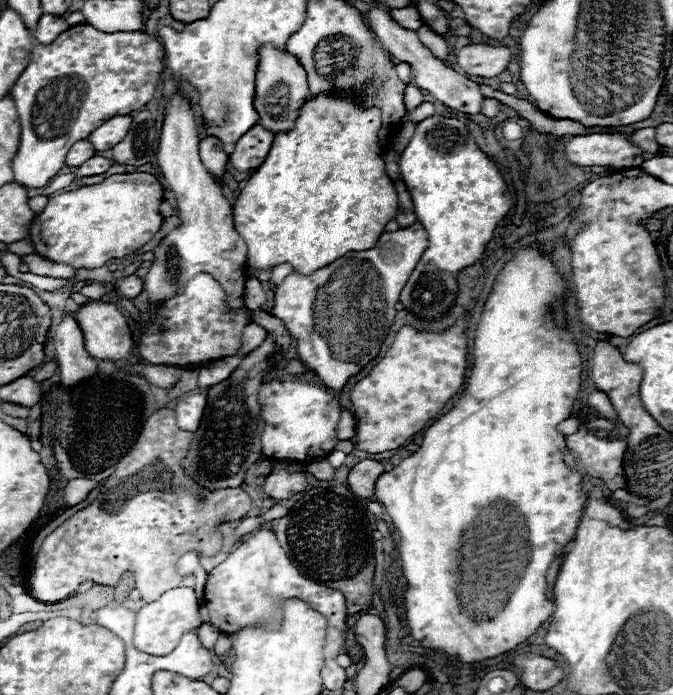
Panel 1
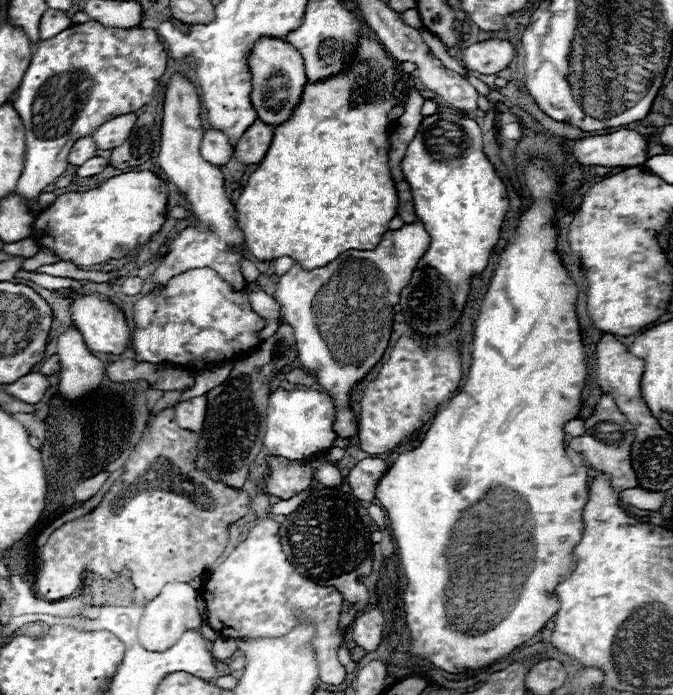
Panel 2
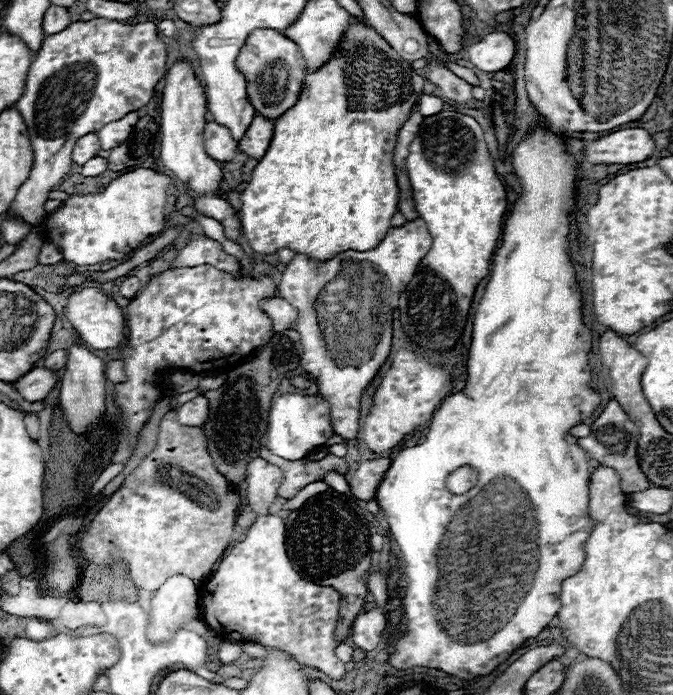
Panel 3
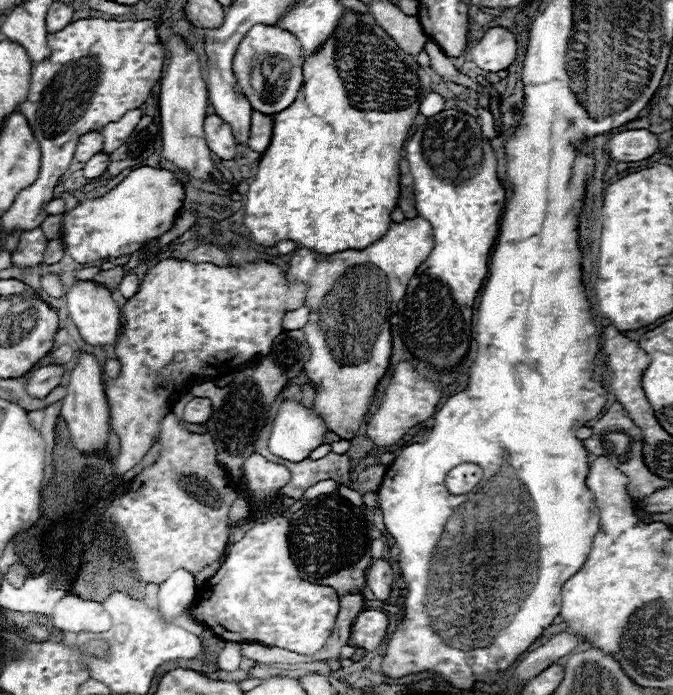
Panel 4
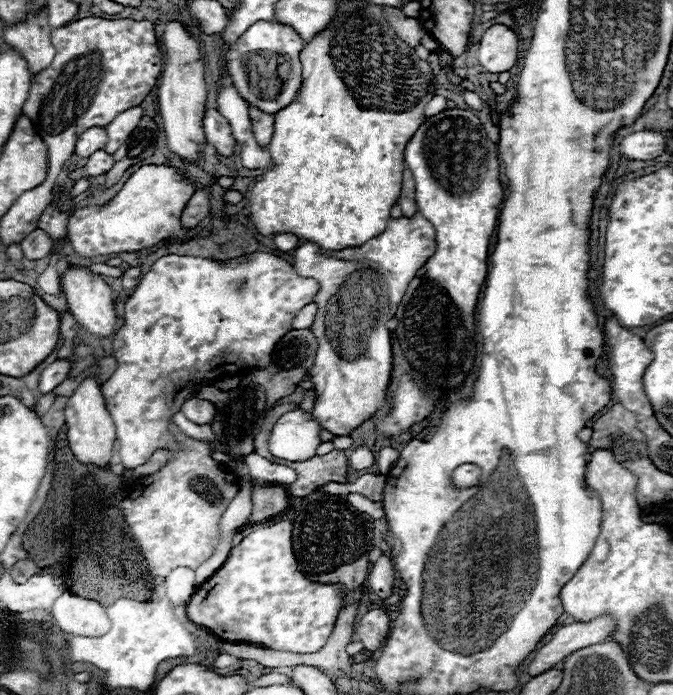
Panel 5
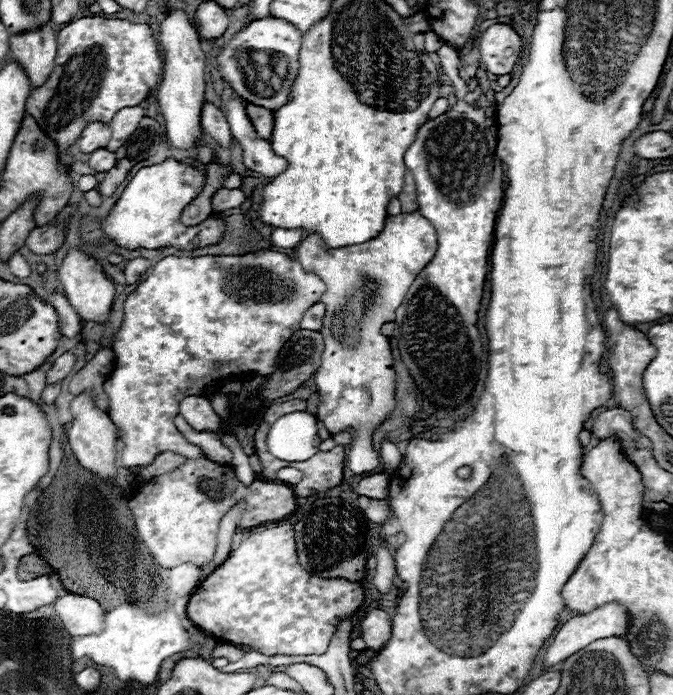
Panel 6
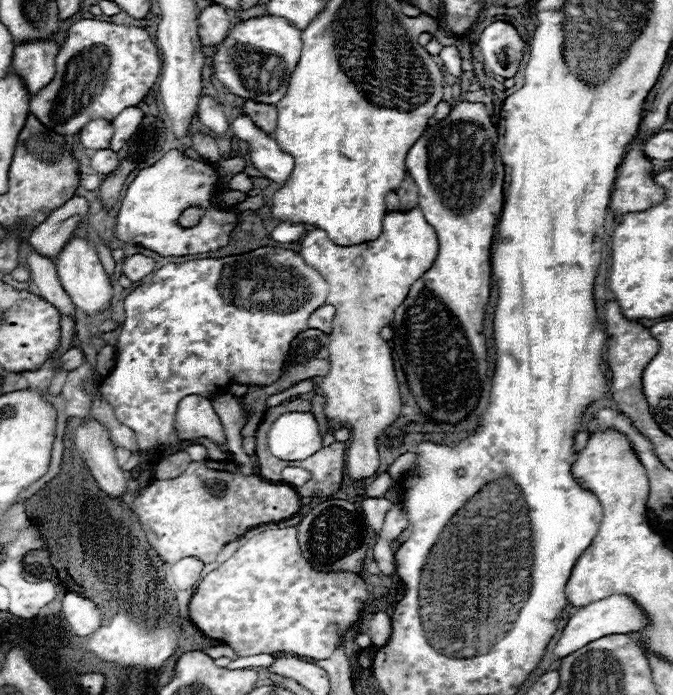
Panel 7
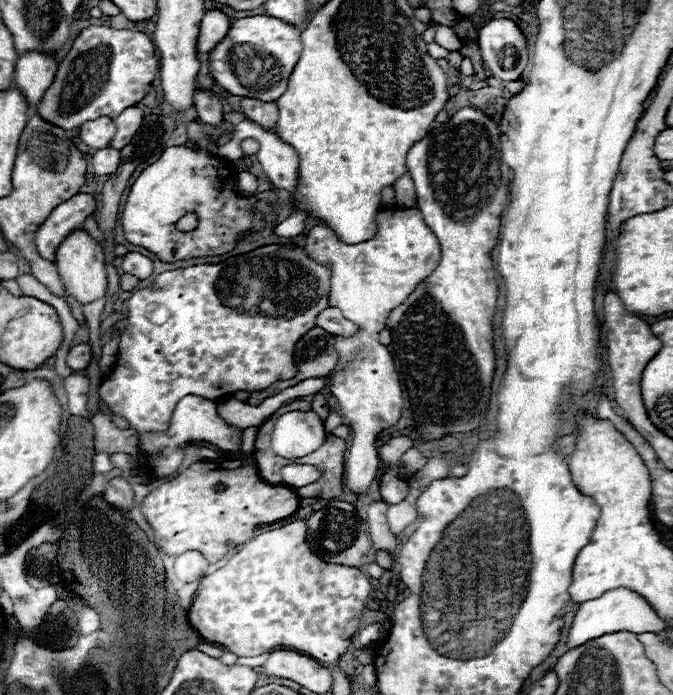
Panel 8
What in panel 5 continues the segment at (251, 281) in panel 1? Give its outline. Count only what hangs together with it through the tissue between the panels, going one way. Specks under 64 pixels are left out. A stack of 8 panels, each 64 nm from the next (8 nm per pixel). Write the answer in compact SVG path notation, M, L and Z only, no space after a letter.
M308 304L306 308L302 308L302 312L294 318L294 324L292 328L312 328L314 324L314 318L316 318L316 312L318 312L318 306L316 304Z

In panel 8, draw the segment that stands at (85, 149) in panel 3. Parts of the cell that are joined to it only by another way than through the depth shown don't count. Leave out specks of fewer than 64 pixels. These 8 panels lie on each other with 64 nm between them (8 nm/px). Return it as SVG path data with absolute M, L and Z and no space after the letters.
M100 116L100 118L84 122L80 126L80 138L90 148L106 148L106 146L110 146L114 134L116 134L116 124L108 116Z

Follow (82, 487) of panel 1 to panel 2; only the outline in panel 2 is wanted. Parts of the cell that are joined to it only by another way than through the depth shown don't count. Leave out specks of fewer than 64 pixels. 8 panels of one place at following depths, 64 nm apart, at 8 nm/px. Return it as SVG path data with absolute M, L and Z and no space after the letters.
M100 472L94 480L84 480L84 482L78 482L76 486L74 486L74 498L78 500L78 502L84 502L84 500L90 500L100 488L102 488L102 484L106 482L106 478L110 476L110 472Z

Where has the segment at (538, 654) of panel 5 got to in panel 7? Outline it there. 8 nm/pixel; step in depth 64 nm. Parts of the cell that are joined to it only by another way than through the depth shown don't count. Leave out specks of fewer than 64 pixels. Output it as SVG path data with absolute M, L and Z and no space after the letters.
M612 594L608 598L602 598L598 602L592 602L588 606L582 606L568 622L568 626L562 632L562 638L558 640L558 644L554 646L554 654L558 658L568 656L570 652L576 652L578 648L586 646L592 640L598 640L602 636L610 636L610 634L630 634L630 632L640 632L650 624L650 618L646 616L646 612L630 598L624 594Z

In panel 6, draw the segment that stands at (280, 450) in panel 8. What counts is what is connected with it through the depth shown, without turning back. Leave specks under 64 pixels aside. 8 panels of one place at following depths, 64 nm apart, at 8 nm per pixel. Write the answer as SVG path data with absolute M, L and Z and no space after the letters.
M290 412L280 416L268 432L272 456L288 462L302 462L320 450L316 418L310 412Z

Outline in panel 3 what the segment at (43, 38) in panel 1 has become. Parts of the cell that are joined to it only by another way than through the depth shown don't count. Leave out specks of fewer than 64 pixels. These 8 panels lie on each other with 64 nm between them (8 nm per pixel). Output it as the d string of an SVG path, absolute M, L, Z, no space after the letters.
M50 6L46 10L46 16L44 16L44 22L42 22L42 28L46 34L56 34L56 32L62 32L64 28L68 28L72 24L70 20L70 12L62 6Z

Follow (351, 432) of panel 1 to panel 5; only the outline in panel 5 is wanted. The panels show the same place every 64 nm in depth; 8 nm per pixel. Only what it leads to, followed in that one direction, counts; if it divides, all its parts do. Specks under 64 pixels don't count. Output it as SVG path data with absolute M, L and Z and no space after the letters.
M416 212L412 218L390 218L386 230L362 246L344 250L324 250L314 242L302 242L294 250L296 272L300 276L314 278L318 280L318 284L322 284L318 296L314 298L314 302L318 304L318 316L314 320L314 328L310 328L318 338L318 352L308 376L312 378L316 390L316 406L312 414L328 432L336 436L348 436L354 428L370 420L378 410L386 406L386 392L392 380L392 344L384 324L390 318L394 318L410 280L416 276L418 268L426 264L434 250L434 226L420 212Z

